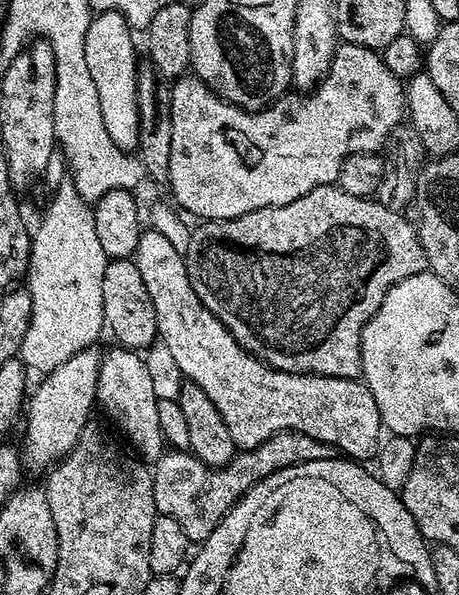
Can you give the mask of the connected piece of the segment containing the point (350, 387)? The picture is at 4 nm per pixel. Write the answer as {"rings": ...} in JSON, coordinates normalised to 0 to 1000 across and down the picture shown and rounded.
{"rings":[[[331,385],[309,387],[307,397],[301,398],[298,405],[294,440],[303,459],[312,464],[312,479],[320,479],[320,494],[329,497],[329,513],[338,513],[342,561],[349,575],[359,576],[364,587],[373,587],[373,593],[381,598],[381,607],[390,613],[397,632],[401,632],[410,642],[434,647],[434,654],[442,654],[442,661],[451,661],[451,667],[460,667],[460,676],[468,681],[468,687],[477,687],[477,694],[486,697],[486,708],[495,711],[495,723],[503,728],[503,741],[512,741],[516,753],[540,755],[545,751],[562,751],[573,741],[582,741],[593,731],[610,724],[649,724],[651,728],[669,728],[669,734],[686,734],[695,741],[721,748],[741,760],[745,766],[758,768],[771,775],[804,775],[824,763],[826,753],[834,743],[834,713],[830,696],[826,694],[826,681],[817,681],[817,667],[804,657],[802,650],[795,649],[793,642],[773,637],[741,637],[739,634],[704,634],[702,630],[625,627],[623,624],[603,624],[599,618],[586,617],[580,610],[564,608],[556,598],[525,585],[521,573],[512,573],[512,566],[503,566],[503,560],[486,546],[486,539],[477,539],[477,533],[468,533],[460,526],[460,519],[451,519],[442,513],[442,506],[434,506],[425,486],[407,466],[407,445],[403,444],[401,427],[386,422],[381,412],[373,412],[373,405],[364,405],[364,398],[355,398],[355,392]]]}

